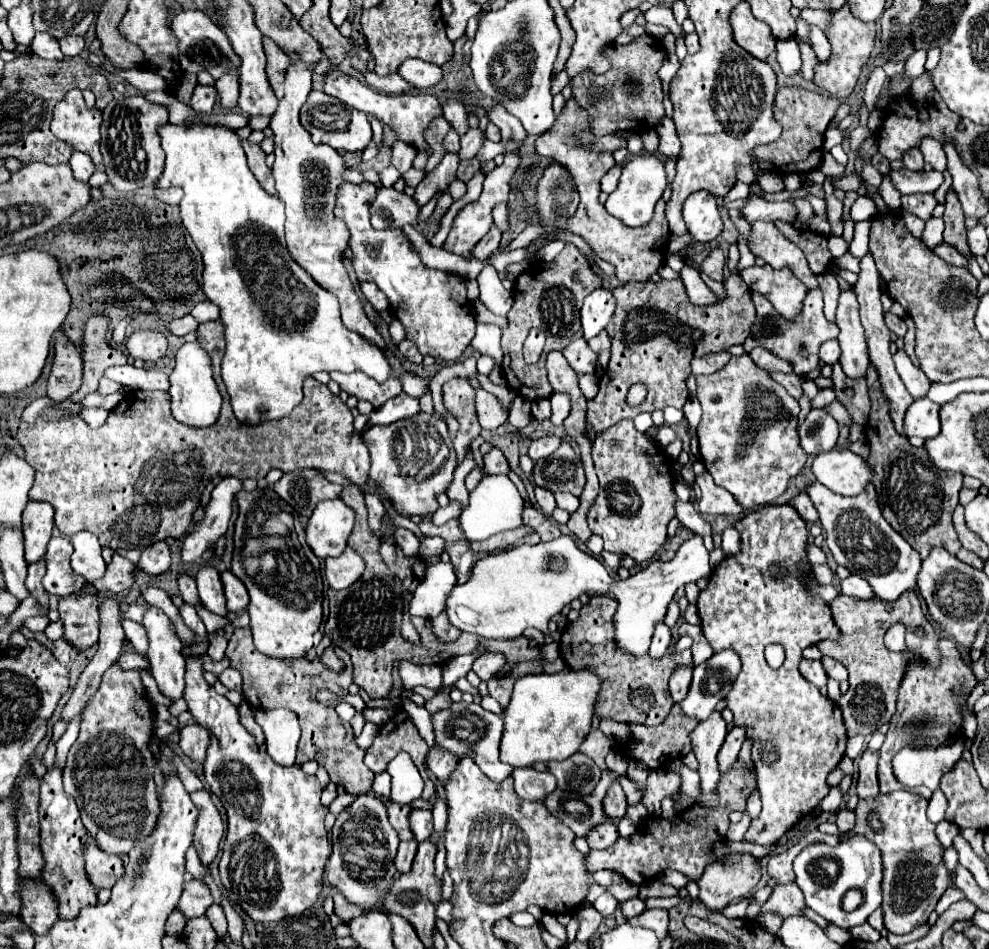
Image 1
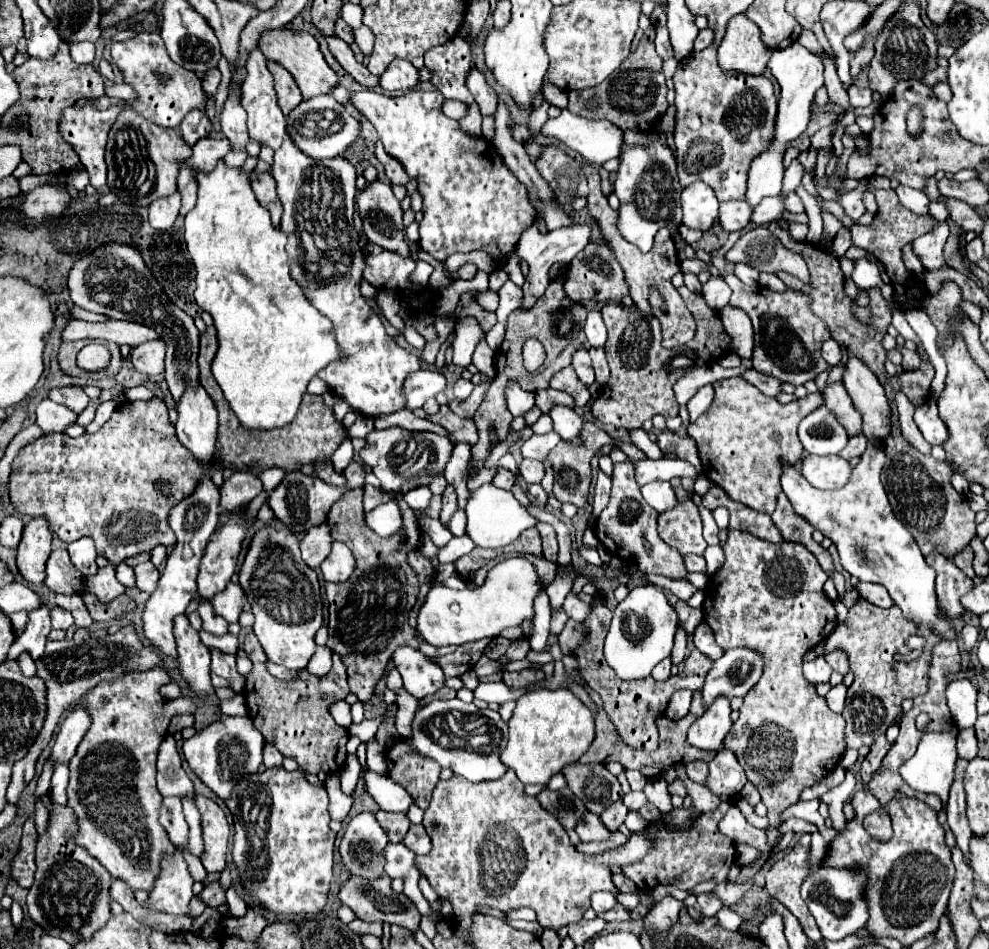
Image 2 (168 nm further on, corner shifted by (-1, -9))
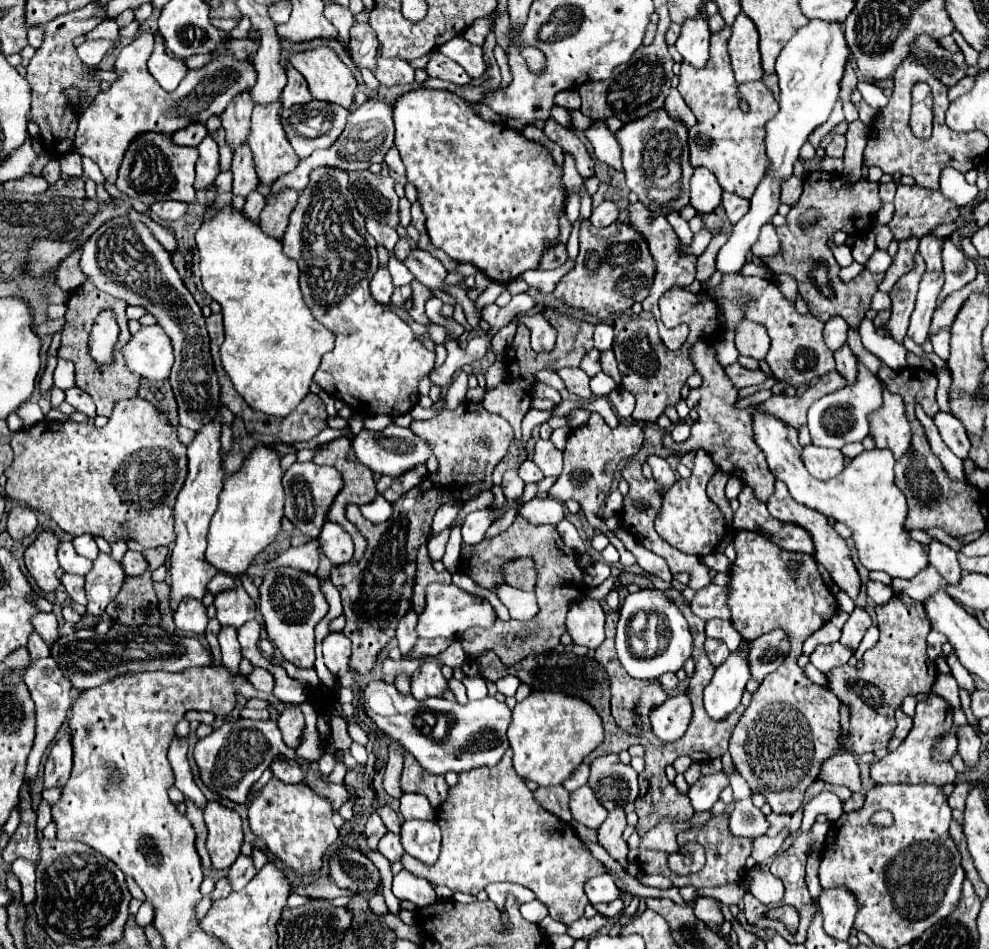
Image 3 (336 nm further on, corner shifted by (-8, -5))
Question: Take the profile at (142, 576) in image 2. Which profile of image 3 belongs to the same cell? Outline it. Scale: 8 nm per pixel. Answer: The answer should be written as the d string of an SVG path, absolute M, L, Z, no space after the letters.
M127 551L121 559L121 567L127 575L135 575L135 573L143 573L145 571L145 559L141 557L141 553L135 551Z

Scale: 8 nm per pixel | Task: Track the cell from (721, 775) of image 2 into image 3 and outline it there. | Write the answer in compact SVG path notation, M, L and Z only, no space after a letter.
M715 773L715 775L707 775L707 777L701 777L695 785L689 787L689 799L691 799L691 805L695 809L695 813L703 813L703 811L709 811L711 805L719 799L719 793L723 787L727 787L729 781L723 773Z

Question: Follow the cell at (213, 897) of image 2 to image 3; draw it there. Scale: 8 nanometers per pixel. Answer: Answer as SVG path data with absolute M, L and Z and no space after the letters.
M241 853L237 857L237 861L231 865L227 877L229 877L231 885L233 885L233 891L241 891L255 875L257 875L257 871L253 867L253 857Z

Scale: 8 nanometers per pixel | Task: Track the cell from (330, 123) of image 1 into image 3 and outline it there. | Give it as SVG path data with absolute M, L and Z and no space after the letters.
M309 101L305 105L293 105L291 109L281 111L281 125L285 129L285 135L289 143L293 145L295 153L299 157L307 157L315 149L327 149L327 145L333 145L333 141L341 135L341 129L345 127L345 121L349 117L347 109L341 109L339 105L329 105L325 101Z

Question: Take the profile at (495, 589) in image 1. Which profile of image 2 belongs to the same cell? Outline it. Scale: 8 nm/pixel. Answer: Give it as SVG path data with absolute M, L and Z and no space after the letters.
M512 557L488 571L486 583L476 589L448 589L442 583L434 583L420 613L418 631L434 647L464 645L478 639L494 639L508 627L518 627L524 621L534 619L534 599L546 589L536 567L526 557Z

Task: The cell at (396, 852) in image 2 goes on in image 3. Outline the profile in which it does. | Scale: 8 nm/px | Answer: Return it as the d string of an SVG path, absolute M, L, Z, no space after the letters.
M387 833L387 835L379 841L377 851L379 851L381 855L385 855L391 863L393 863L393 861L399 861L399 859L401 859L401 855L405 853L405 851L401 849L399 835L393 835L393 833Z

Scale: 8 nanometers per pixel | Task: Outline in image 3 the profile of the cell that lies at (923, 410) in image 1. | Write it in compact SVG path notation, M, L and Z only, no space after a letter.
M939 411L939 413L935 415L935 425L939 427L939 433L941 433L943 441L947 443L947 447L949 447L957 457L967 459L967 453L969 453L971 443L969 443L969 437L967 437L967 433L965 433L963 423L961 423L957 417L953 417L951 413Z

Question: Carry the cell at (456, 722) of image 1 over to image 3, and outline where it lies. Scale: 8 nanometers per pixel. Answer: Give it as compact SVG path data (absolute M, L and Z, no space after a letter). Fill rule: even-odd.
M371 679L363 691L363 707L383 733L387 733L391 739L397 739L431 773L445 775L447 771L461 773L481 765L495 765L509 747L507 727L511 721L511 711L505 703L499 703L493 697L487 697L483 701L469 701L467 705L437 697L417 701L413 699L413 695L401 695L397 687L393 683L387 683L385 679ZM439 723L443 727L439 727ZM433 735L447 737L433 741ZM477 735L483 735L489 745L481 751L469 751Z

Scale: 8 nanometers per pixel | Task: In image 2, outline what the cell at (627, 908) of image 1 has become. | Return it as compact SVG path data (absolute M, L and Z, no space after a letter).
M618 903L614 909L610 909L608 913L604 913L602 917L604 917L606 921L628 921L628 919L630 919L630 911Z

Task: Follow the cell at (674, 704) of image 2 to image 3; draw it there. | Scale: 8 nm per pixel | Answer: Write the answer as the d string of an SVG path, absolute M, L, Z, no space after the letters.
M685 693L667 697L665 703L657 705L651 713L651 727L659 741L671 743L683 737L691 721L691 701Z

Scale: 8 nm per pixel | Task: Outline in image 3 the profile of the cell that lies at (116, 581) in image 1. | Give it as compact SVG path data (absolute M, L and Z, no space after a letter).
M99 553L93 561L91 571L85 575L87 611L101 615L109 601L113 601L113 597L119 593L123 581L125 573L121 565L109 553Z

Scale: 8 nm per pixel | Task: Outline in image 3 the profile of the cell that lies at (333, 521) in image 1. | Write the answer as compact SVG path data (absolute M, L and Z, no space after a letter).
M317 539L299 545L299 547L289 547L285 553L281 553L277 557L277 561L273 563L265 563L261 565L263 569L277 569L277 567L291 567L291 569L299 569L303 573L315 575L317 565L319 565L319 549L317 549Z

